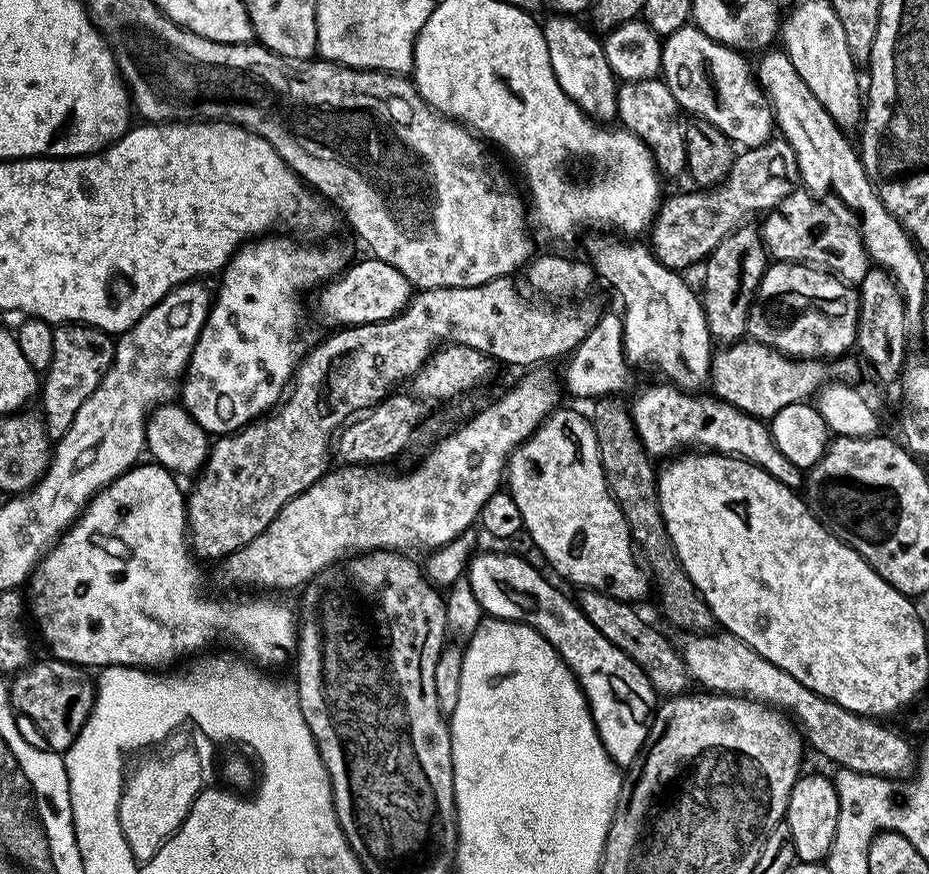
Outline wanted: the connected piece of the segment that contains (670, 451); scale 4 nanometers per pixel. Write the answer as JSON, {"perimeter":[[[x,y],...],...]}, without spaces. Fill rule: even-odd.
{"perimeter":[[[671,382],[660,383],[664,384],[652,384],[630,400],[636,433],[649,456],[672,458],[685,450],[719,452],[722,456],[749,460],[787,488],[799,489],[803,485],[805,473],[782,454],[772,437],[771,427],[761,417],[746,414],[715,394],[700,396],[704,394],[678,388]]]}

